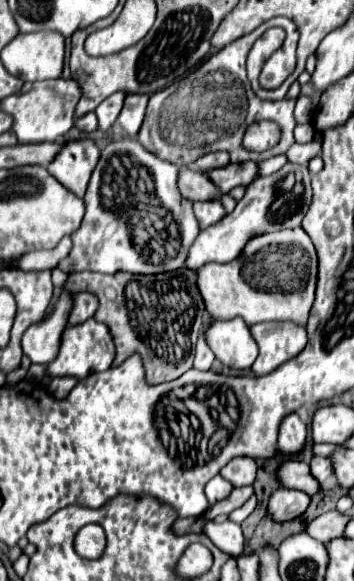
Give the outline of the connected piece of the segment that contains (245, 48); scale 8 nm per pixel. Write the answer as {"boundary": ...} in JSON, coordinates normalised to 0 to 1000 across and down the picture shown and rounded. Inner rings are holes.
{"boundary":[[[774,29],[718,50],[712,57],[655,71],[644,81],[621,84],[605,91],[588,105],[576,105],[548,126],[531,133],[486,143],[480,150],[458,153],[452,160],[424,164],[407,215],[395,219],[395,229],[384,239],[435,263],[441,270],[492,281],[492,284],[537,284],[559,270],[599,263],[599,260],[638,260],[650,263],[655,281],[684,281],[684,277],[746,277],[757,270],[808,263],[825,246],[831,246],[831,170],[797,170],[797,174],[740,174],[718,164],[706,153],[706,143],[695,136],[695,95],[712,81],[712,74],[763,46],[797,46],[808,53],[808,67],[785,88],[768,91],[768,98],[746,108],[740,129],[780,129],[780,133],[814,133],[836,112],[836,74],[842,74],[842,50],[825,43],[819,33],[808,29]],[[723,208],[774,208],[791,219],[791,246],[774,253],[729,263],[729,260],[701,260],[684,253],[684,236],[701,215]]]}

